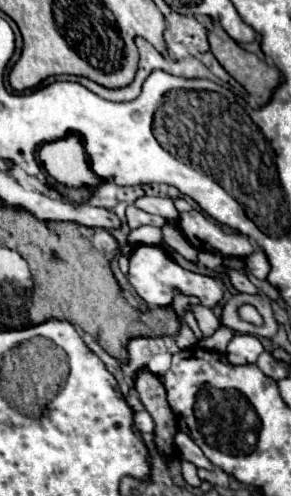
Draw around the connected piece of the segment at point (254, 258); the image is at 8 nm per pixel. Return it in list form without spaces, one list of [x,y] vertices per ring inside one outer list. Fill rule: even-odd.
[[[263,252],[253,253],[248,257],[246,259],[246,266],[260,280],[265,280],[270,271],[270,266]]]

